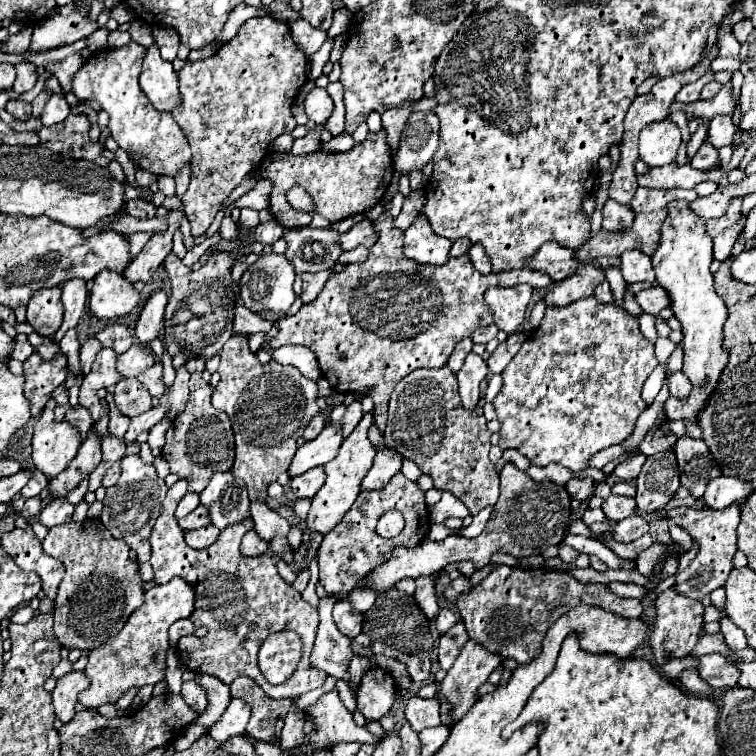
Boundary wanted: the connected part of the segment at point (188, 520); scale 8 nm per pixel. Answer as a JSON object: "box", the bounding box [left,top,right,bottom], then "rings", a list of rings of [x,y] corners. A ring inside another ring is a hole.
{"box":[179,506,211,532],"rings":[[[203,506],[195,508],[189,516],[179,520],[179,526],[183,528],[183,532],[189,532],[189,530],[195,530],[201,526],[209,526],[209,524],[211,524],[211,520],[207,518],[207,508],[203,508]]]}

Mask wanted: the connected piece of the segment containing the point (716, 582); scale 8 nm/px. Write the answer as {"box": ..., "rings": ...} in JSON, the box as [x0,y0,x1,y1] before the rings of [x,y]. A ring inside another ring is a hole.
{"box":[665,504,741,600],"rings":[[[731,504],[725,510],[693,510],[693,508],[673,508],[667,512],[665,520],[673,520],[679,528],[687,530],[691,538],[699,544],[697,556],[691,560],[691,564],[677,574],[675,588],[679,594],[691,598],[691,600],[703,600],[713,590],[725,586],[725,580],[733,568],[731,560],[737,552],[737,524],[739,524],[741,508],[739,504]]]}

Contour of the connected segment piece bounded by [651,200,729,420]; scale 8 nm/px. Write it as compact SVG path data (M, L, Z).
M677 200L667 204L669 218L663 222L659 248L651 256L653 270L657 274L657 284L667 290L671 300L671 310L675 318L681 322L683 332L683 370L691 380L691 394L685 400L669 398L665 402L669 420L697 420L699 412L705 408L711 398L715 384L719 382L721 372L727 366L729 352L723 346L723 324L727 320L727 308L723 300L717 296L713 286L713 274L709 264L713 262L713 240L705 234L705 220L693 216L689 210L689 202Z

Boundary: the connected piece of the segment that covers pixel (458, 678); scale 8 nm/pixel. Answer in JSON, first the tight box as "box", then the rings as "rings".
{"box":[441,640,501,722],"rings":[[[467,640],[455,664],[441,682],[441,694],[453,706],[453,720],[457,722],[475,704],[475,692],[487,682],[489,674],[501,664],[501,656],[485,650],[479,642]]]}

